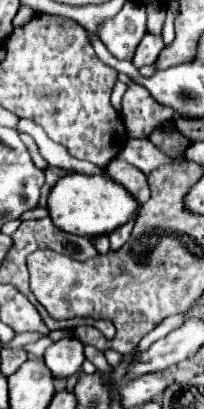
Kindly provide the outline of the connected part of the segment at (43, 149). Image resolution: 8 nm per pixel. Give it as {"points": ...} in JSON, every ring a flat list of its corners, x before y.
{"points":[[20,119,16,129,18,129,20,133,22,133,22,131,28,133,28,135,36,141,36,145,38,145,38,149,40,149,40,155,46,159,48,165,60,167,60,169,72,169,72,171,88,173,88,175,104,173,104,171,98,169,96,165,92,165,92,163,88,163,88,161,78,161,78,159,74,159,72,155,68,155,68,151,66,151,62,145,54,143,52,139,48,139,48,135,42,131,42,127,38,127,34,121,30,121,30,119]]}

